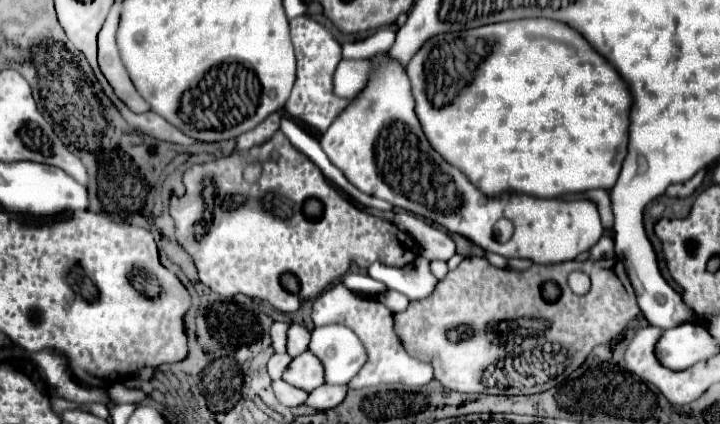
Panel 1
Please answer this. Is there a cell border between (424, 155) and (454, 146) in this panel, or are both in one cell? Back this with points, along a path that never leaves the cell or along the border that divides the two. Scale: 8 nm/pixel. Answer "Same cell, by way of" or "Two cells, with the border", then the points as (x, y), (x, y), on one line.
Two cells, with the border (414, 102), (417, 119), (431, 147), (449, 165), (461, 171), (483, 193)

